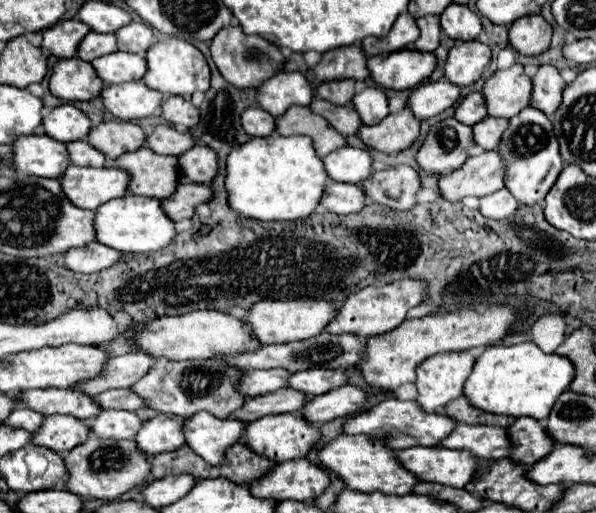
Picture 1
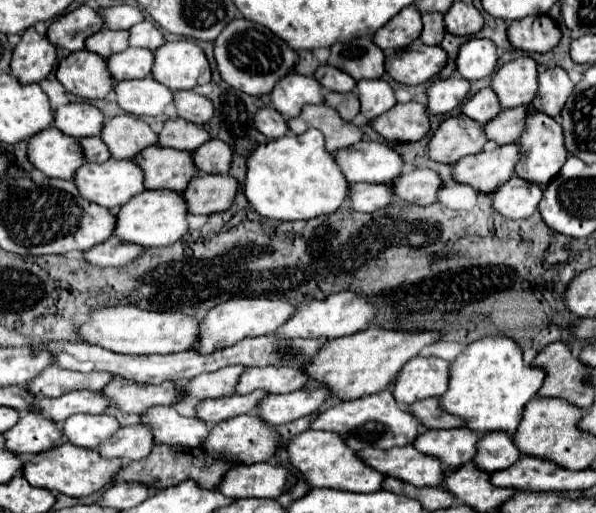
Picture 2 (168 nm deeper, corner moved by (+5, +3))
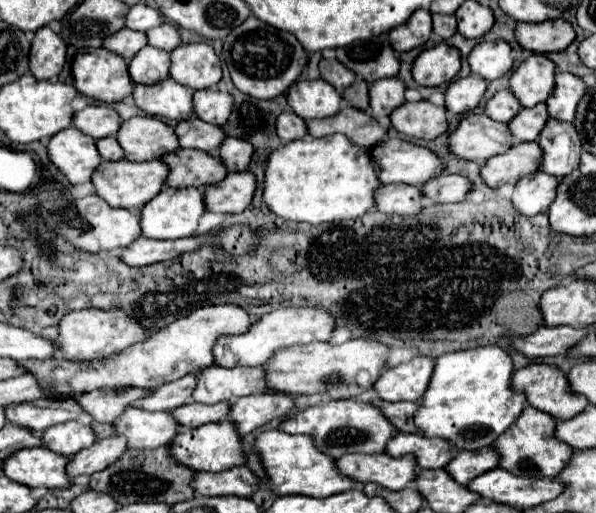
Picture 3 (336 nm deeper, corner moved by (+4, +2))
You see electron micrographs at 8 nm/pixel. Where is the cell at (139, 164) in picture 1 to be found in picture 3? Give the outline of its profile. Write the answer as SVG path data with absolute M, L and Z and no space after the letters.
M180 148L162 158L170 166L170 178L166 180L172 188L202 188L226 178L228 170L218 156L210 156L202 150Z

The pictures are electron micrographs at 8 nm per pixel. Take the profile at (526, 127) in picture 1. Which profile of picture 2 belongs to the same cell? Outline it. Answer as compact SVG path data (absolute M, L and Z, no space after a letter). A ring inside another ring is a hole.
M533 109L533 111L527 113L525 127L523 127L523 133L521 133L521 137L519 137L517 143L519 143L519 147L521 147L521 159L517 161L515 173L517 173L521 179L529 181L529 183L535 183L535 185L545 187L545 185L561 171L561 167L565 165L567 149L565 149L565 145L563 145L561 125L559 125L553 117L541 113L541 111L535 111L535 109ZM525 161L527 161L527 165L525 165ZM525 169L527 169L527 173L525 173Z

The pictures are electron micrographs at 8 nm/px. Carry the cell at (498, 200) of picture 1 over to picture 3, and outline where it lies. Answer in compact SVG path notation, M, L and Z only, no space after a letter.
M538 170L538 176L530 174L528 178L522 178L516 184L512 202L522 214L534 216L548 210L548 206L556 198L556 188L558 188L558 178Z

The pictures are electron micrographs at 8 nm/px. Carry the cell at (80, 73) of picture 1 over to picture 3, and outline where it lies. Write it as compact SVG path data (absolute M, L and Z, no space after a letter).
M88 48L84 52L78 52L72 64L72 76L74 76L74 86L80 94L106 104L122 102L134 90L134 82L130 80L130 74L128 74L128 60L124 60L122 56L106 48Z

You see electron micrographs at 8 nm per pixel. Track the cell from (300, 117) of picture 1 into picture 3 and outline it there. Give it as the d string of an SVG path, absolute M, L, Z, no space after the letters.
M344 106L334 118L322 118L322 120L310 120L308 122L308 134L314 138L330 136L336 132L346 134L350 140L358 142L358 146L372 148L378 142L382 142L386 128L380 126L364 110L358 110L352 106Z

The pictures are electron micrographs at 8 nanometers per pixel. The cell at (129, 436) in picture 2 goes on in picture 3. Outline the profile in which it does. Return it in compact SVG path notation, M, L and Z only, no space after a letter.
M104 438L100 442L94 442L90 448L84 448L68 458L66 464L66 476L70 482L74 482L82 474L94 474L110 466L110 462L116 462L126 452L126 442L122 438Z

